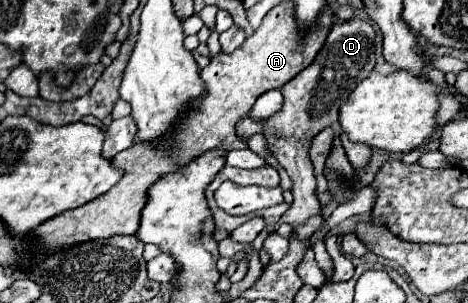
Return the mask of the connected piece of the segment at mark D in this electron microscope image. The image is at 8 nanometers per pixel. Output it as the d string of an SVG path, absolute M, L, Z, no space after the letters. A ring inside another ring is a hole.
M349 19L333 23L329 29L329 35L325 39L323 49L315 57L315 61L295 75L281 91L285 93L285 101L281 111L277 111L271 119L265 121L263 133L267 137L271 153L277 157L279 165L287 171L287 175L293 181L291 193L293 203L287 209L287 213L281 217L275 225L267 226L251 243L255 253L259 254L264 240L268 235L277 231L283 223L291 225L303 225L311 217L323 215L323 207L317 197L317 179L313 173L313 165L309 159L311 139L323 131L325 127L333 125L339 119L339 107L349 97L349 93L373 71L375 67L375 27L369 21L363 19ZM337 91L343 91L343 97L337 95Z

